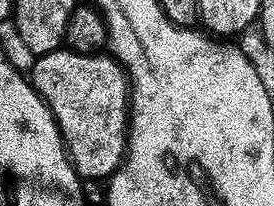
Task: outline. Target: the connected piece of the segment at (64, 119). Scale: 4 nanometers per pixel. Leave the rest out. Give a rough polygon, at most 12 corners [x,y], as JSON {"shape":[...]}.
{"shape":[[108,53],[36,55],[74,170],[125,159],[129,80]]}

